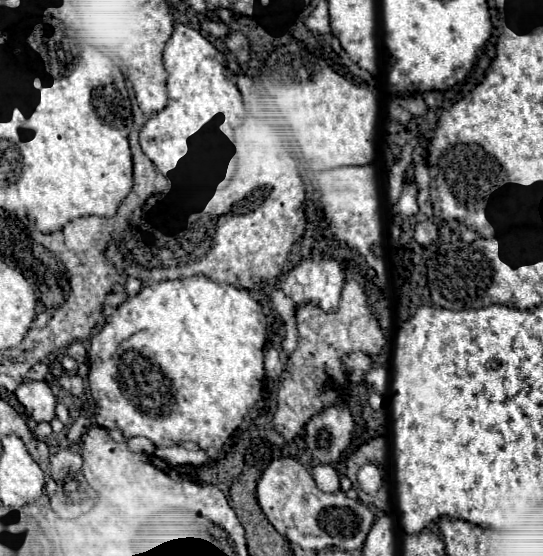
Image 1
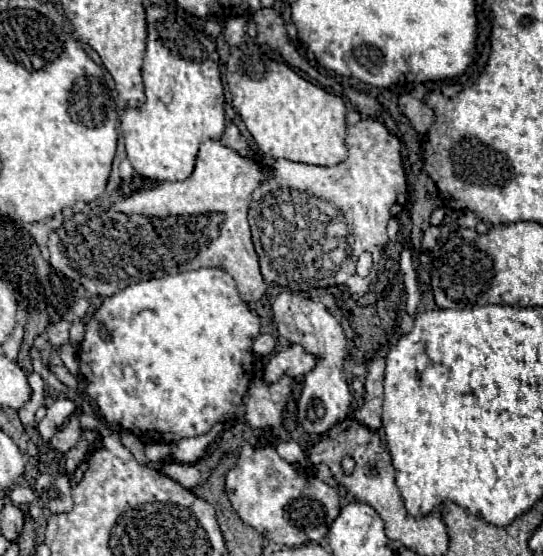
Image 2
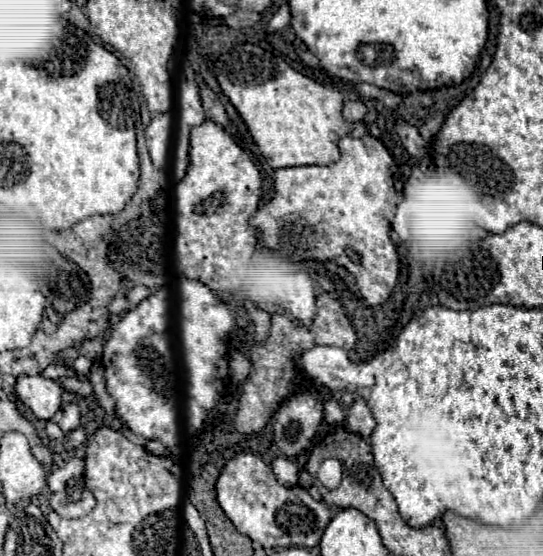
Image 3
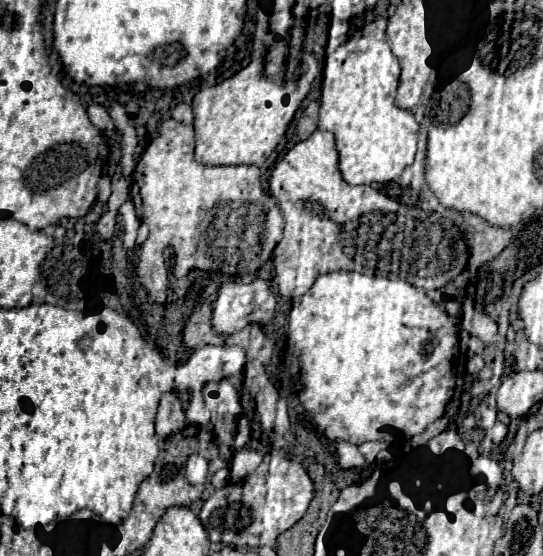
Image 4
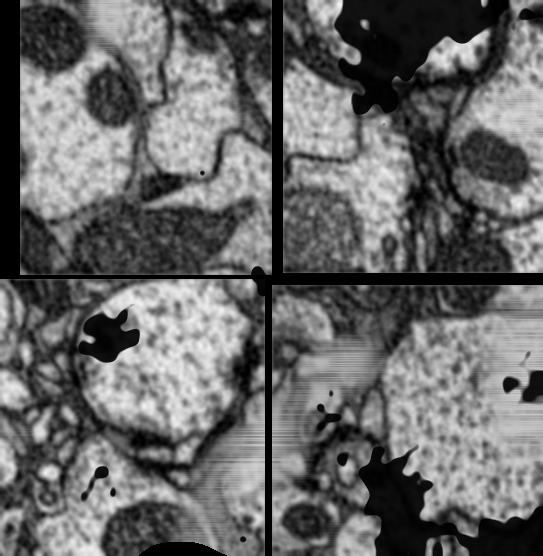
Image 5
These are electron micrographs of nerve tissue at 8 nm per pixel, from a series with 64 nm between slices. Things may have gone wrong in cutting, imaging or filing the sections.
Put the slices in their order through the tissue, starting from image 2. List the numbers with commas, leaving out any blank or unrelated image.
2, 5, 4, 3, 1

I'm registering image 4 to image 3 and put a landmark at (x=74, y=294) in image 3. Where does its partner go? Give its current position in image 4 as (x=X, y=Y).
(x=486, y=293)

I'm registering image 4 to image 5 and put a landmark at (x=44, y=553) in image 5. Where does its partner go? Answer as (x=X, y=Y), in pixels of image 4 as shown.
(x=491, y=552)

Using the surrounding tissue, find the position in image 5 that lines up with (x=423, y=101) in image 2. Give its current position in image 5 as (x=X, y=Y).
(x=434, y=95)

